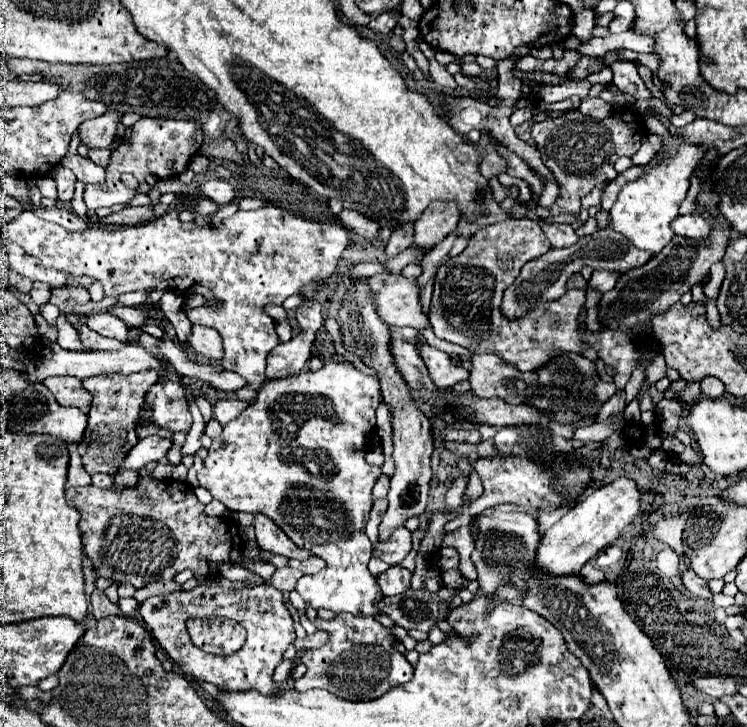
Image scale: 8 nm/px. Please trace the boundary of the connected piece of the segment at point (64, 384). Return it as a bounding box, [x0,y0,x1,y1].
[43,376,91,414]

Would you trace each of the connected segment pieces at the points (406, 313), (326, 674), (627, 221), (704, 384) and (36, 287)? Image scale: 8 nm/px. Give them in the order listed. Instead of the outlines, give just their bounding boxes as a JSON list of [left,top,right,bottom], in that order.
[[369,274,431,330],[295,614,415,700],[609,116,705,252],[701,376,725,398],[29,282,50,305]]

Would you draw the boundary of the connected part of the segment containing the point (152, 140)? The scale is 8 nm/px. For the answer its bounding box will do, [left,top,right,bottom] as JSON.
[83,118,205,210]

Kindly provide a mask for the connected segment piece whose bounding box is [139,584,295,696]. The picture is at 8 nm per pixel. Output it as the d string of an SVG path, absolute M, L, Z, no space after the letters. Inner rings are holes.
M199 584L193 590L179 590L165 596L151 596L139 606L139 614L151 628L153 638L169 654L169 658L179 664L179 668L193 678L205 678L217 688L225 690L259 690L261 694L273 696L279 692L281 684L273 682L273 670L283 660L283 652L295 640L293 618L283 604L283 594L273 586L257 586L243 590L223 590L217 586ZM225 617L239 622L247 630L245 646L233 656L213 656L199 650L189 634L189 618Z

